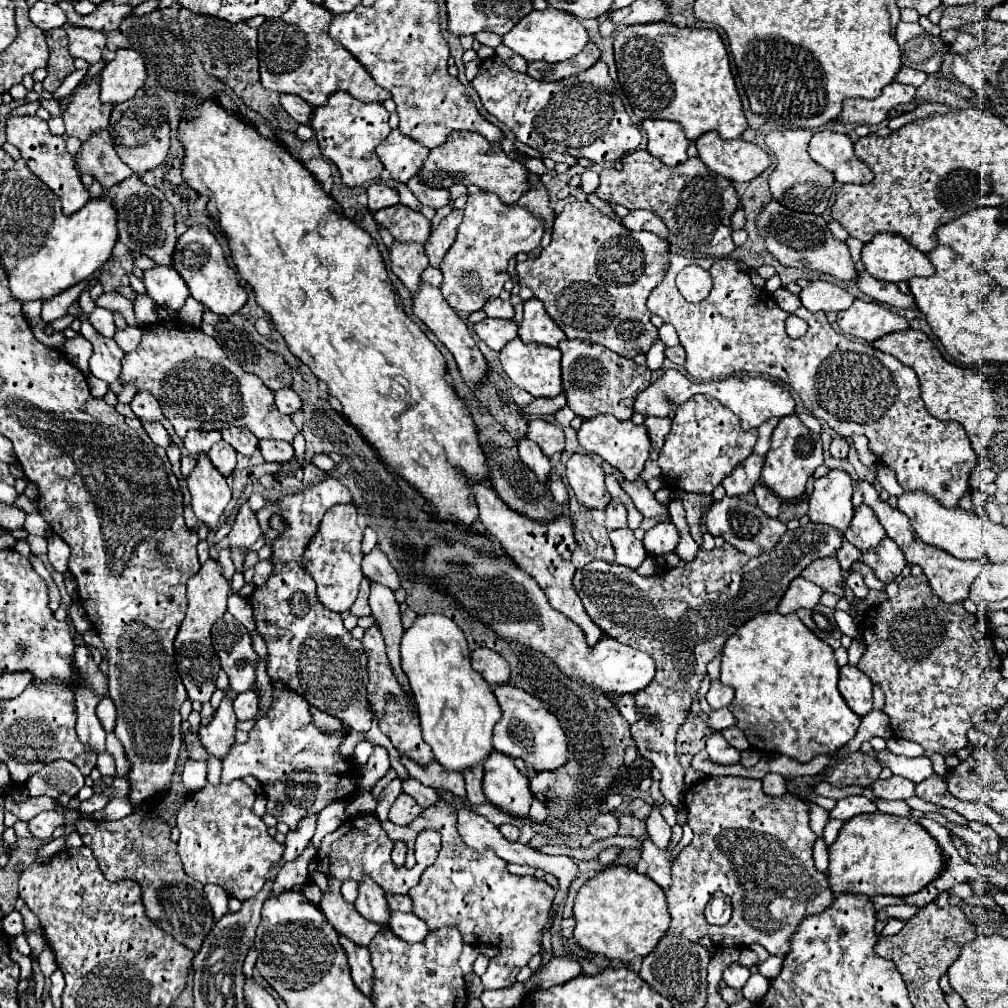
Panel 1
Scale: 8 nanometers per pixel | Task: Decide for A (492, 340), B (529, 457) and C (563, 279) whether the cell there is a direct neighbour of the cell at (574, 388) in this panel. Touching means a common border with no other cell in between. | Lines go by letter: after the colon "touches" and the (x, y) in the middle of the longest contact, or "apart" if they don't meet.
A: apart
B: apart
C: touches (602, 345)

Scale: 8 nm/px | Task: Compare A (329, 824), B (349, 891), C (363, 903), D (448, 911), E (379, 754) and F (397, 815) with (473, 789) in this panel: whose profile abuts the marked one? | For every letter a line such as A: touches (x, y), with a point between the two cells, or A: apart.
A: apart
B: apart
C: apart
D: apart
E: apart
F: apart

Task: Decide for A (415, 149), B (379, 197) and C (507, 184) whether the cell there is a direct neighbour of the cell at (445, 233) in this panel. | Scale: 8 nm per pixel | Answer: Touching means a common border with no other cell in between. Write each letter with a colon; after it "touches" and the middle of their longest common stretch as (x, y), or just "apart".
A: apart
B: apart
C: apart

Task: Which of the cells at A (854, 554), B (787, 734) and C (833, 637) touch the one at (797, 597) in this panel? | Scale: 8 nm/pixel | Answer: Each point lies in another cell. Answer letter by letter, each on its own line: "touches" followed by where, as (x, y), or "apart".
A: apart
B: touches (785, 614)
C: touches (806, 608)

